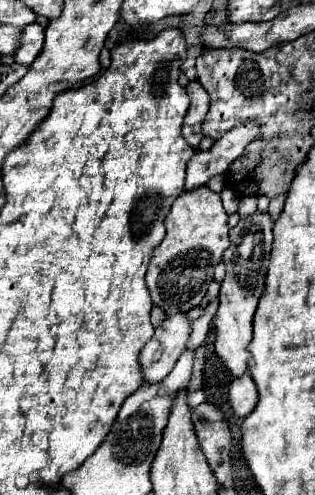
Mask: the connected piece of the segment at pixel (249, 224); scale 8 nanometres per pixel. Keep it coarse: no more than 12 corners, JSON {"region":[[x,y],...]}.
{"region":[[269,214],[231,228],[215,352],[247,374],[273,248]]}

